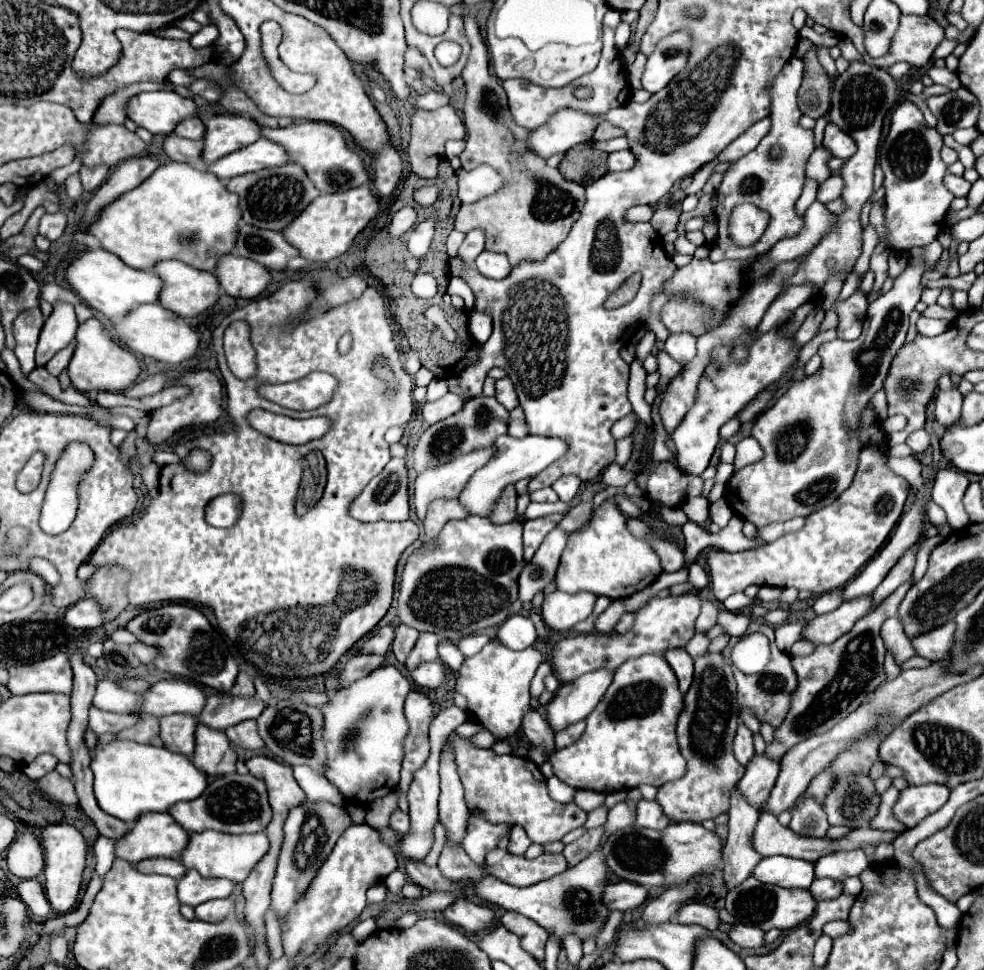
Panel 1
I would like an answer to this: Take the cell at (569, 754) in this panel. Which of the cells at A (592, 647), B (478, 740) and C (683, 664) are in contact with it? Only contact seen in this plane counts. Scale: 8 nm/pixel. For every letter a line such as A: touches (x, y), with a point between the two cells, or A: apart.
A: touches (637, 656)
B: apart
C: touches (673, 672)

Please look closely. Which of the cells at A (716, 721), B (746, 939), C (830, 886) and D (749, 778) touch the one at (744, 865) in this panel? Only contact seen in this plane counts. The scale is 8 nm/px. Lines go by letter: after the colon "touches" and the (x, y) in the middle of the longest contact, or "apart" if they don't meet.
A: touches (729, 798)
B: apart
C: apart
D: touches (745, 799)

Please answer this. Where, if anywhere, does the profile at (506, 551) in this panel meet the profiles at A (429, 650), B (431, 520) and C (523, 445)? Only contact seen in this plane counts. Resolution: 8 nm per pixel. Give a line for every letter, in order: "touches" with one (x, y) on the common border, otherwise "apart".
A: touches (431, 632)
B: touches (446, 522)
C: touches (478, 513)

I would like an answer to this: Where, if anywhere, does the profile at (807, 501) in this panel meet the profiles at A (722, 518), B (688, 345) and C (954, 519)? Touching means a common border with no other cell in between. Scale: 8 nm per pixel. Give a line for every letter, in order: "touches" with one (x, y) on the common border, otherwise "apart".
A: touches (729, 504)
B: apart
C: apart

